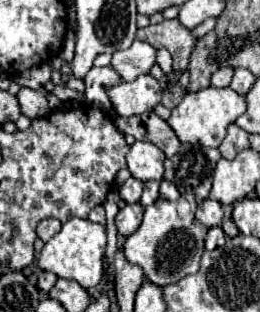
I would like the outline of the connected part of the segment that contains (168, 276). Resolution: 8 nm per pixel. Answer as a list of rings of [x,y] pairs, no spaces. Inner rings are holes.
[[[161,181],[159,197],[161,199],[157,199],[153,205],[145,207],[143,223],[133,235],[127,237],[123,251],[129,263],[137,263],[143,269],[147,281],[165,287],[169,283],[177,283],[185,275],[191,275],[199,269],[199,259],[205,249],[203,239],[207,235],[207,227],[199,225],[195,219],[197,199],[193,193],[185,193],[179,197],[179,191],[173,183]]]

